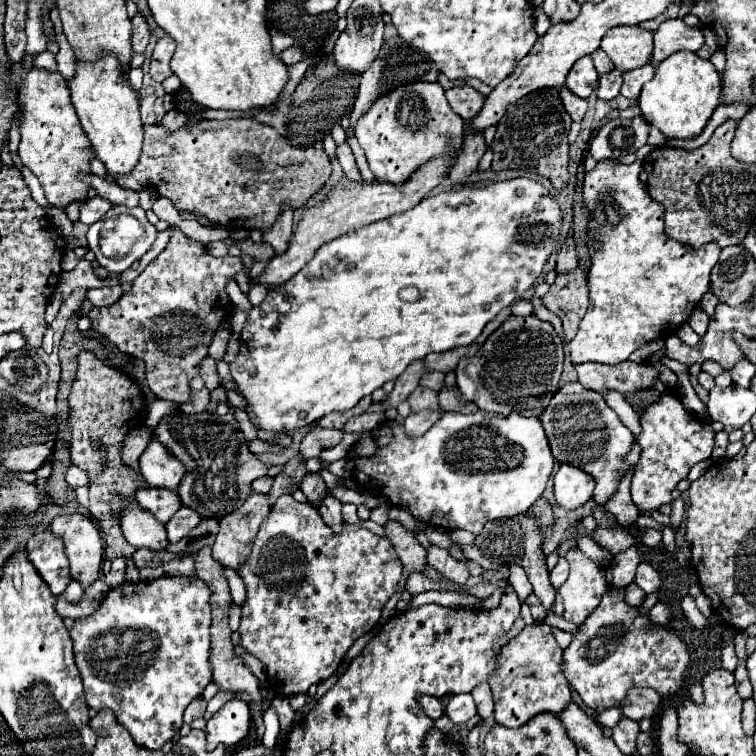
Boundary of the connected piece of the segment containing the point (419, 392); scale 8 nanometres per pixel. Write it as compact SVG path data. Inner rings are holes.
M417 387L417 389L409 395L407 401L411 403L411 409L413 409L413 411L439 407L439 403L437 403L437 393L435 393L433 389L425 389L425 387Z

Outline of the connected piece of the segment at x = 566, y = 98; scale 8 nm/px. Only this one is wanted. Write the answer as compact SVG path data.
M561 87L559 95L561 95L563 105L565 105L567 113L571 115L571 119L573 121L581 121L583 115L585 115L585 111L587 111L587 101L581 99L581 97L577 97L577 95L573 95L567 87Z

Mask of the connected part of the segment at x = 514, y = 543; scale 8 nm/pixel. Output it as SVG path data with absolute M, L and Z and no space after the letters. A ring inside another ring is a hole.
M519 513L515 517L507 517L507 519L499 519L499 521L491 521L483 527L483 531L477 535L475 545L479 547L479 551L493 561L499 561L501 565L521 565L529 577L529 581L533 583L533 593L539 597L539 601L543 603L545 609L553 607L553 599L555 599L555 589L549 583L549 571L545 567L545 557L543 557L543 535L539 533L539 523L529 517L527 513Z

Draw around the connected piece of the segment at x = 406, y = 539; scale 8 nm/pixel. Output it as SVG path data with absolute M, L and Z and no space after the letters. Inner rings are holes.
M389 521L385 525L385 537L393 543L395 553L399 555L403 563L403 577L397 585L397 592L401 592L406 584L407 577L411 573L421 573L425 571L427 565L427 551L425 547L415 539L411 531L407 531L401 523Z

